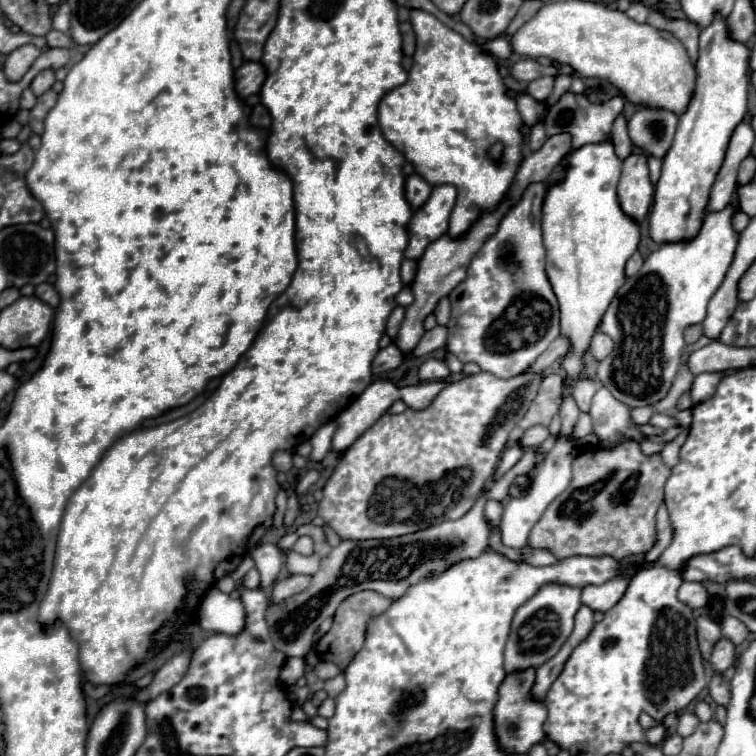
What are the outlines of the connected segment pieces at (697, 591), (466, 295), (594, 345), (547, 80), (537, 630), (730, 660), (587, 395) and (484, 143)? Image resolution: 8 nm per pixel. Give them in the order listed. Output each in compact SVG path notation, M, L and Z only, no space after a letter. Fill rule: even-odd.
M684 581L678 589L678 599L688 605L690 609L700 609L708 603L708 593L704 589L702 583L690 583L690 581Z
M532 183L520 203L516 203L502 219L496 235L492 235L474 255L468 275L450 293L452 317L448 321L448 351L462 363L476 363L500 379L512 379L524 373L560 335L560 311L552 285L546 275L546 249L542 243L542 203L546 195L544 183Z
M594 333L592 341L590 341L590 347L588 347L588 351L592 353L594 359L598 359L598 361L606 359L612 353L612 349L614 349L614 343L612 343L612 339L608 335Z
M540 77L540 79L532 81L532 83L526 87L526 91L528 91L528 95L532 95L534 99L544 101L544 99L550 95L552 87L554 87L554 77Z
M544 585L530 601L518 607L514 621L512 621L512 635L506 643L504 653L504 669L506 673L520 673L524 669L538 669L548 659L552 659L568 635L574 629L574 615L578 613L580 589L568 585Z
M716 641L714 647L712 647L712 653L710 653L710 665L718 671L718 673L724 673L728 667L736 665L734 663L734 653L736 653L736 647L730 643L730 641Z
M580 377L580 379L574 383L574 387L572 387L572 397L576 399L576 403L578 403L578 407L580 407L582 411L588 411L588 409L590 409L590 401L592 401L596 389L598 389L598 383L592 381L592 379L588 379L588 377Z
M422 9L410 11L410 23L416 33L416 53L412 57L414 65L408 73L408 81L390 91L380 101L378 121L384 137L414 165L414 169L430 185L450 183L458 189L458 199L452 209L448 229L452 237L458 237L464 233L464 229L468 229L468 225L472 225L472 221L476 221L476 217L480 217L480 213L494 209L510 189L516 169L524 157L520 135L522 119L518 115L516 101L506 95L506 85L502 83L496 61L490 53L484 53L480 47L466 41L460 33L452 31L434 15ZM498 141L504 143L504 153L500 163L494 163L488 159L488 147Z

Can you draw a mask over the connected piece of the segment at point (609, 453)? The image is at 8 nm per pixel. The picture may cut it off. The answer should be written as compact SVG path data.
M624 441L612 449L586 449L580 453L582 455L578 455L572 465L572 483L552 501L552 507L548 507L534 525L528 545L548 549L556 559L572 555L608 555L620 561L650 551L656 541L656 511L664 501L664 483L670 477L670 469L662 463L660 455L644 455L638 441Z

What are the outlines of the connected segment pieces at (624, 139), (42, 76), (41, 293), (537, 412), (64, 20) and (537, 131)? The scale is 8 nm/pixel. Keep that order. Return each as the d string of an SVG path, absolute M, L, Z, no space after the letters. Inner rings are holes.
M618 115L614 125L612 125L612 145L616 149L616 155L622 161L632 153L632 145L628 141L628 133L626 133L626 119L624 119L624 115Z
M42 71L42 73L38 73L38 75L34 77L30 89L34 91L36 97L40 97L42 93L46 93L46 91L54 85L54 81L56 81L56 79L54 79L54 71Z
M40 283L38 287L36 287L36 293L34 293L38 299L42 299L46 305L50 305L50 307L56 307L58 303L60 303L60 297L58 297L58 293L56 293L56 289L50 285L50 283Z
M548 375L544 379L544 385L540 387L540 393L538 393L536 401L530 405L528 413L516 425L516 429L512 429L510 439L520 439L528 427L550 425L552 417L558 413L560 403L562 403L562 397L560 397L562 385L564 385L564 377L562 375Z
M62 3L54 15L54 29L58 29L58 31L70 29L70 9L66 3Z
M536 123L536 125L532 127L532 137L530 137L530 143L528 143L528 149L530 149L530 153L538 151L538 149L544 145L544 141L546 141L544 123Z

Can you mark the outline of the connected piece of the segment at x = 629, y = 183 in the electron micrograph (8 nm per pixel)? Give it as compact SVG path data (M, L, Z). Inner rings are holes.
M634 153L624 161L622 167L622 177L618 183L618 203L630 219L642 223L644 217L648 215L652 195L654 195L654 185L650 183L648 177L646 157Z

